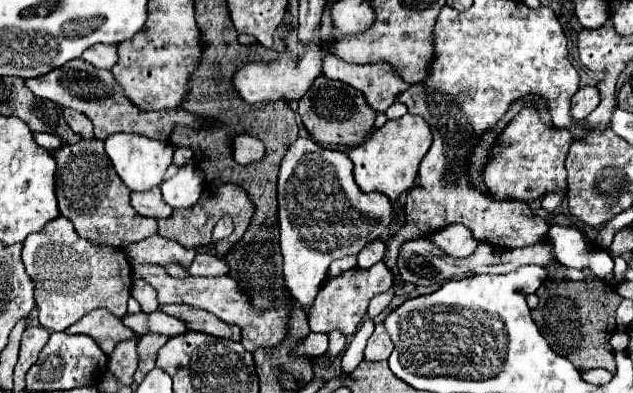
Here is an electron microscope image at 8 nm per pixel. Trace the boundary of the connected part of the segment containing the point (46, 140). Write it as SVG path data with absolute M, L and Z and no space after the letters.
M34 132L34 142L38 144L38 146L42 146L42 148L46 148L46 150L56 150L56 148L60 148L62 146L62 140L58 138L58 136L52 136L52 134L36 134Z

